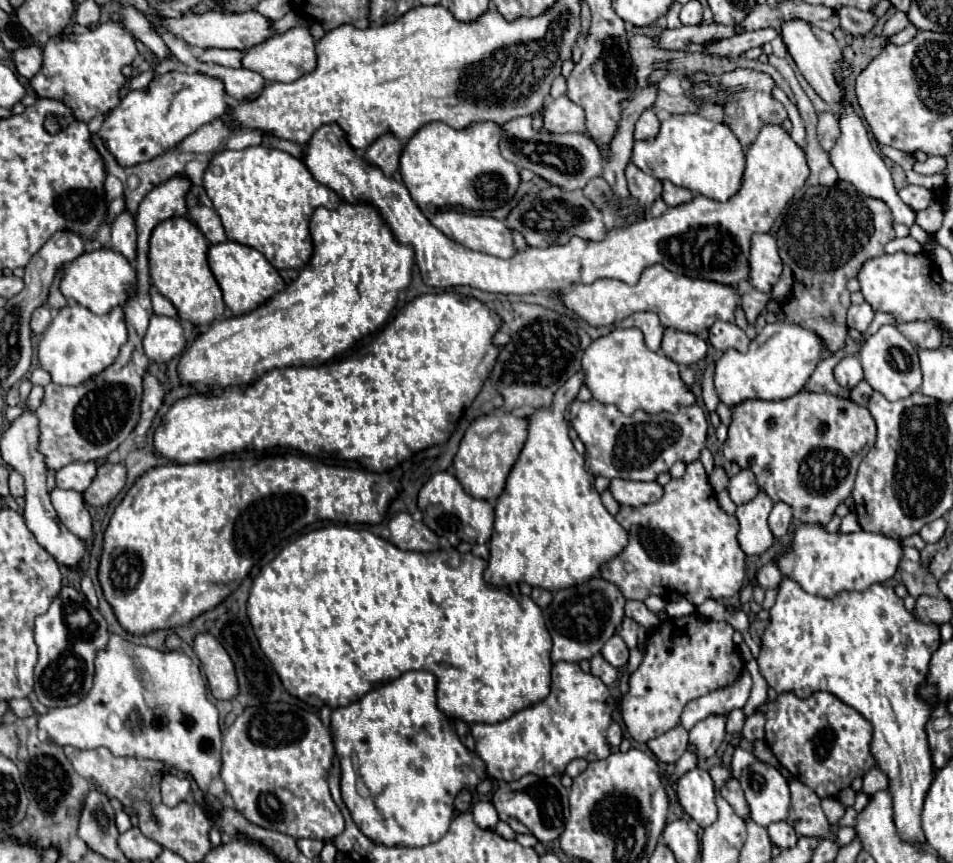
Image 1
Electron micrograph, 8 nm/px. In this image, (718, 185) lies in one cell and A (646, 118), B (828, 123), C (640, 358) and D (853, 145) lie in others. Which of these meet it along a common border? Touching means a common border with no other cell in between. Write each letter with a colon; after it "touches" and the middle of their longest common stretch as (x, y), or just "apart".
A: touches (651, 138)
B: apart
C: apart
D: apart

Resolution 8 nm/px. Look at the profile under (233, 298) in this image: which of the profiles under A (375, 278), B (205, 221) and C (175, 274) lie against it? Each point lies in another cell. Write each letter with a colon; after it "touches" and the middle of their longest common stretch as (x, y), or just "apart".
A: touches (260, 305)
B: touches (219, 242)
C: touches (214, 277)

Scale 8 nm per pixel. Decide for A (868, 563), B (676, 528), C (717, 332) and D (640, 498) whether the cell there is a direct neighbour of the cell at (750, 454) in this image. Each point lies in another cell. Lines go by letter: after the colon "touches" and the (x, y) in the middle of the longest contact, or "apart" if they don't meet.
A: touches (811, 522)
B: apart
C: apart
D: apart

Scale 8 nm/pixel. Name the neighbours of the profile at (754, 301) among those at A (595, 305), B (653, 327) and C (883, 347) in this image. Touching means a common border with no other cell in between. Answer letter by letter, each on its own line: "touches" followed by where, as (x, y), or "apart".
A: touches (740, 297)
B: apart
C: apart

